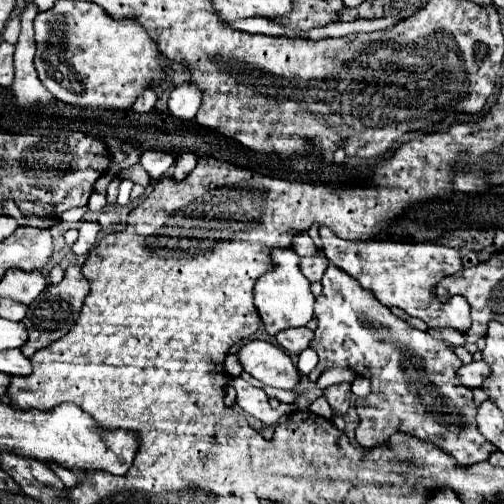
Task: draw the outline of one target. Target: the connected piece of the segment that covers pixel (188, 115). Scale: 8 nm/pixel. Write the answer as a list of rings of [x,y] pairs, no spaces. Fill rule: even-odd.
[[[181,83],[171,91],[169,111],[173,113],[173,117],[191,121],[199,111],[199,107],[201,107],[201,89],[197,89],[197,85]]]

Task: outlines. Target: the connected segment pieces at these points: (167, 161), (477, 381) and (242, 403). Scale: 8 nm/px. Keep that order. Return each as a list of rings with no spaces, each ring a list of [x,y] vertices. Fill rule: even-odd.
[[[143,151],[139,163],[141,163],[143,169],[157,181],[157,179],[161,179],[161,177],[167,173],[167,169],[175,163],[175,157],[173,157],[171,153],[163,153],[163,151]]]
[[[473,361],[469,365],[463,365],[457,371],[457,377],[465,387],[475,389],[475,387],[481,387],[481,383],[485,381],[485,377],[489,377],[489,373],[491,373],[491,369],[485,361]]]
[[[237,377],[237,379],[233,381],[233,387],[235,387],[235,391],[237,391],[237,405],[239,405],[245,413],[257,417],[263,425],[275,425],[275,423],[279,421],[281,415],[279,415],[277,409],[273,409],[273,407],[269,405],[269,397],[265,395],[263,389],[257,389],[257,387],[249,385],[249,383],[247,383],[245,379],[241,379],[241,377]]]

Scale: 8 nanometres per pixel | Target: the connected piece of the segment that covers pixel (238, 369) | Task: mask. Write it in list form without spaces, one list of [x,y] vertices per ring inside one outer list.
[[[228,354],[224,363],[225,371],[231,376],[239,376],[243,369],[236,354]]]

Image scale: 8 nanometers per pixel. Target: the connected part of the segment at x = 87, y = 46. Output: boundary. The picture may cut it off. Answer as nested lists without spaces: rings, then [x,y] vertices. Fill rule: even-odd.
[[[57,1],[49,11],[35,17],[35,69],[49,93],[69,105],[93,109],[131,109],[137,95],[163,79],[163,65],[157,59],[159,51],[151,37],[133,19],[117,21],[91,1]]]

